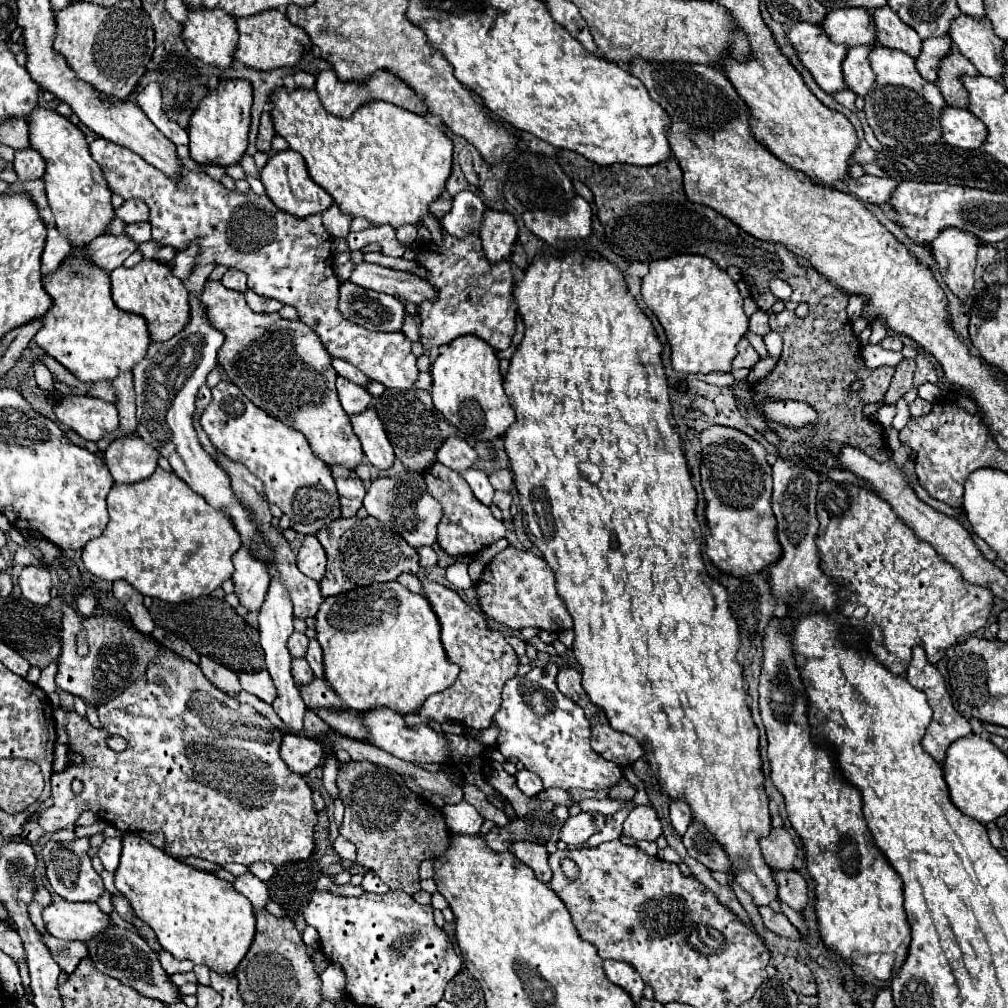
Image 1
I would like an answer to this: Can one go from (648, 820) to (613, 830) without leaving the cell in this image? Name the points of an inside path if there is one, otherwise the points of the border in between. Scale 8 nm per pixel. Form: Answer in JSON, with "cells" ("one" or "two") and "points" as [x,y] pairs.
{"cells":"two","points":[[623,834],[624,821],[626,820],[626,817],[628,817],[628,813],[635,806]]}

